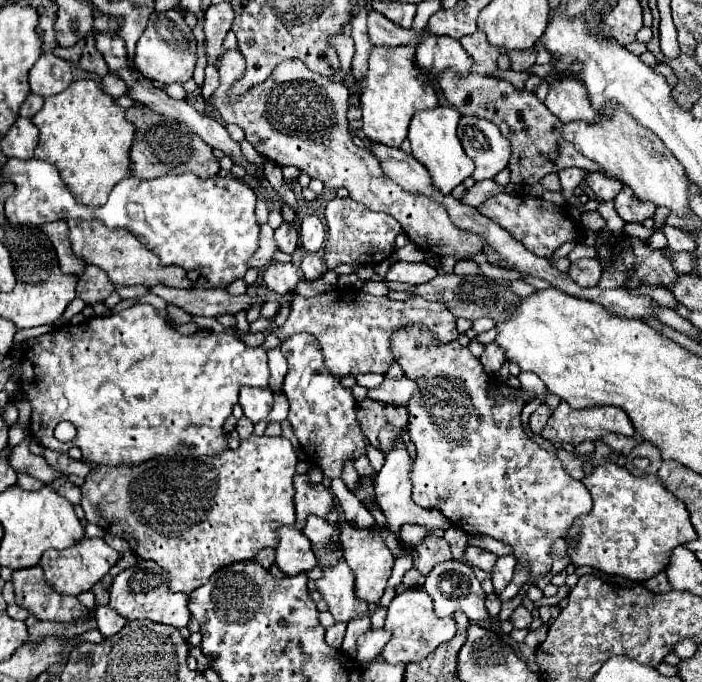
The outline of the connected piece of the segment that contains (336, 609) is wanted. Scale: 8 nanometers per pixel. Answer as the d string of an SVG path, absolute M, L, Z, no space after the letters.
M343 558L333 566L321 566L321 570L323 576L315 584L337 622L347 622L367 612L367 602L355 596L355 576Z

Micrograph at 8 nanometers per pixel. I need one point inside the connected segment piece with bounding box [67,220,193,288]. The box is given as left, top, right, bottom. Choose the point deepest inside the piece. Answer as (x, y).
(126, 261)

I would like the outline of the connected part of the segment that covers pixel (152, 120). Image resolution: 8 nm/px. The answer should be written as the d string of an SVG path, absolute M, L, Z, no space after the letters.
M131 106L125 112L127 120L135 126L135 138L129 150L129 170L133 176L137 178L157 178L161 174L181 174L181 172L193 172L201 178L209 178L213 174L219 172L219 162L213 156L211 146L207 146L203 140L199 140L197 136L193 136L183 124L175 122L175 120L167 120L159 114L155 114L149 108L137 108Z

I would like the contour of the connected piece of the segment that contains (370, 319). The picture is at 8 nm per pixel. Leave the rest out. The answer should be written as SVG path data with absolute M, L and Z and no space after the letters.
M329 290L313 298L295 294L291 300L291 312L287 322L277 328L279 338L285 340L297 332L317 336L325 364L335 378L357 376L363 372L387 374L395 356L391 352L391 334L407 324L417 324L423 318L423 326L435 334L439 344L447 344L459 338L455 328L455 316L441 302L429 302L425 298L411 298L407 302L395 302L387 296L371 296L359 290Z

